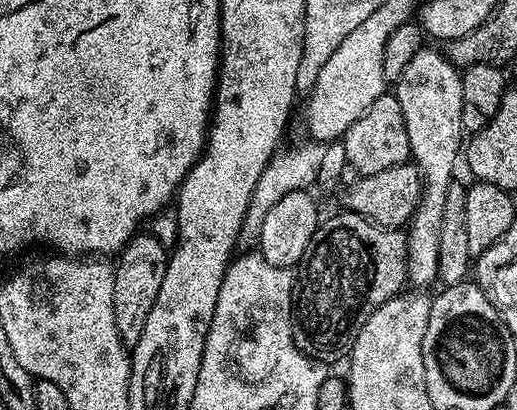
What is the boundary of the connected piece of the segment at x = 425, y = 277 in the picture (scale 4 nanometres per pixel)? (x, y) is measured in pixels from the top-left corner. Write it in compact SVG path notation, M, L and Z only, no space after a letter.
M430 45L423 46L422 50L416 53L416 57L408 61L408 69L404 69L404 73L396 80L395 87L398 88L393 88L392 94L400 101L400 113L404 113L404 129L408 129L410 159L422 173L422 195L418 199L418 207L406 231L406 277L411 288L426 289L430 282L438 279L442 206L452 182L450 174L453 173L457 163L459 166L460 156L464 151L462 130L464 89L459 68L455 67L441 50L433 51Z

